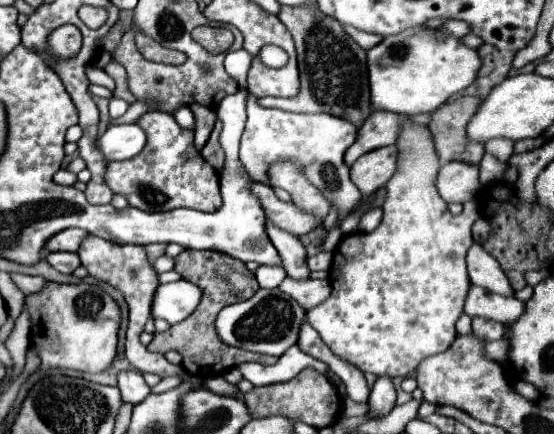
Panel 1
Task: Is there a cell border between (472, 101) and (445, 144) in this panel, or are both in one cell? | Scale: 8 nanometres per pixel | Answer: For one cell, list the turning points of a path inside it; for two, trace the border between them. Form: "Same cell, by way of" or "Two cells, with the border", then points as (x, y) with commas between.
Same cell, by way of (459, 123)

